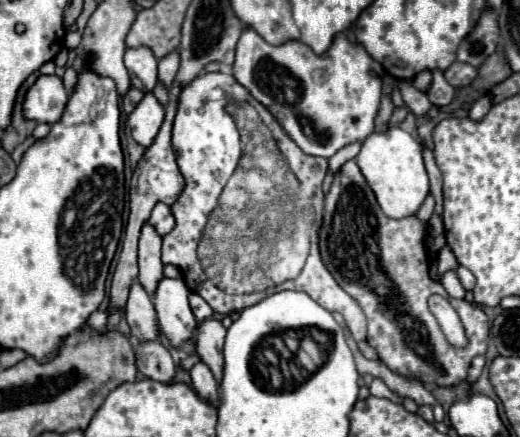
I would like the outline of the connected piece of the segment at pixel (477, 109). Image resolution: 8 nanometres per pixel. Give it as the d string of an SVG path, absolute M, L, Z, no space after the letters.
M484 95L484 97L480 97L474 105L472 105L472 109L470 109L470 117L474 119L474 121L478 121L478 119L482 119L488 111L490 111L490 105L492 105L492 95Z

